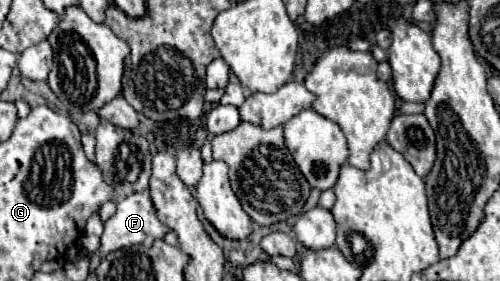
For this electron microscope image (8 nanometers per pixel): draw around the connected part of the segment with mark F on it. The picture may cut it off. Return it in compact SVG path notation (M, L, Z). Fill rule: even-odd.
M133 193L129 197L125 197L123 201L117 203L117 211L105 221L105 229L103 235L99 239L99 253L101 257L107 257L111 251L123 249L123 247L131 247L131 245L145 245L149 247L155 239L161 239L169 229L157 219L153 203L149 193Z

